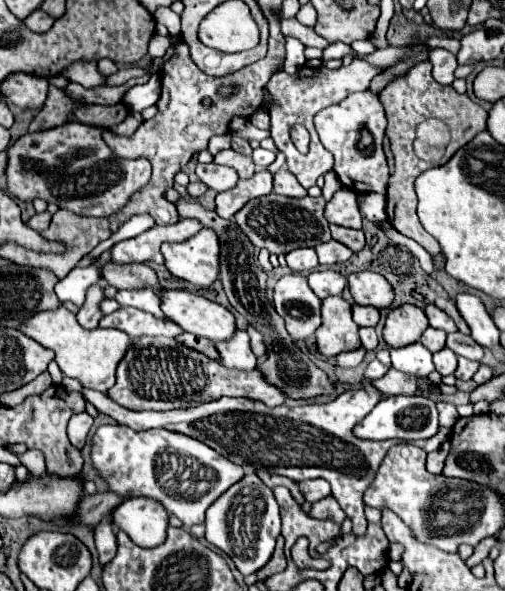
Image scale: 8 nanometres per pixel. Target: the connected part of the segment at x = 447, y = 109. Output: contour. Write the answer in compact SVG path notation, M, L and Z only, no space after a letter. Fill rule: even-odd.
M425 60L425 62L417 62L415 66L411 66L405 76L393 78L393 80L379 92L379 100L381 100L381 104L383 104L383 108L385 108L385 114L387 114L387 122L389 122L389 124L387 124L387 132L385 132L385 134L387 134L389 142L391 142L391 152L393 152L393 156L395 156L395 172L391 174L389 188L387 188L387 220L391 222L391 226L393 226L397 232L401 232L401 234L413 238L415 242L419 242L429 254L439 254L439 252L441 252L439 242L437 242L433 236L429 236L429 232L425 232L425 228L421 226L419 216L417 216L417 202L415 202L417 196L415 196L415 188L413 188L415 178L417 178L423 170L427 170L427 168L433 168L433 166L437 166L437 164L445 164L461 146L465 146L465 144L467 144L469 140L473 140L479 132L483 132L483 130L487 128L487 112L485 112L479 104L475 104L473 100L469 100L467 94L457 94L453 86L443 86L443 84L439 84L439 82L433 78L433 74L431 74L431 64L429 64L427 60ZM427 118L439 118L439 120L443 120L443 122L451 128L451 142L449 142L449 146L447 146L447 154L445 154L445 156L441 158L441 162L437 162L437 164L419 160L419 158L415 156L415 150L413 150L415 128L417 128L417 124L421 124L421 122L427 120Z

